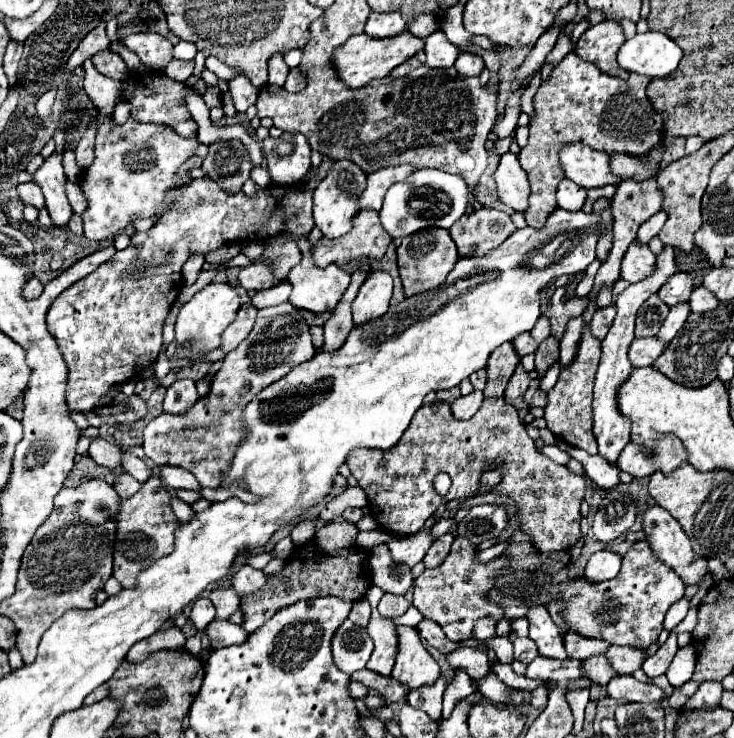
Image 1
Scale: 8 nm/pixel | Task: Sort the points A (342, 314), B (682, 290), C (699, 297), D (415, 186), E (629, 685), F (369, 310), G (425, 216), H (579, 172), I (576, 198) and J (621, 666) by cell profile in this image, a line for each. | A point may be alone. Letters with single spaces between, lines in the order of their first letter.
A
B
C
D G
E
F
H
I
J

